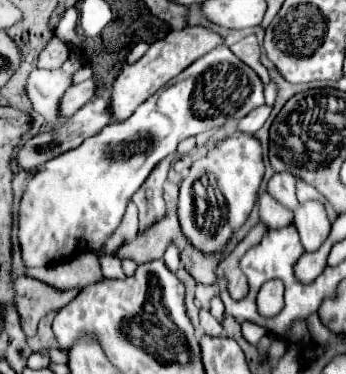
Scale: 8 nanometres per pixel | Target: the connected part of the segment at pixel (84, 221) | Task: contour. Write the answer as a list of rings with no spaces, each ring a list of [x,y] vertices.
[[[217,46],[145,100],[133,116],[105,126],[79,148],[45,162],[29,180],[19,204],[19,242],[25,266],[61,262],[79,248],[75,240],[83,240],[85,250],[99,252],[107,236],[119,226],[131,196],[155,164],[175,152],[183,138],[219,128],[229,118],[241,120],[263,104],[261,78],[227,46]]]

